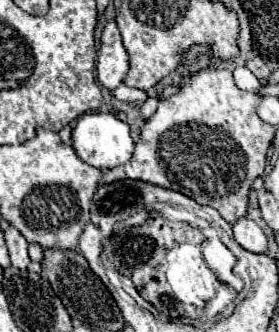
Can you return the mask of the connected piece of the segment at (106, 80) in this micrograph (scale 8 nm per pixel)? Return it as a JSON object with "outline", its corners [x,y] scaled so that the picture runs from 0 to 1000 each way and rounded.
{"outline":[[[384,60],[362,102],[362,145],[348,169],[348,235],[384,271],[412,271],[462,211],[455,157],[434,133],[412,60]]]}

